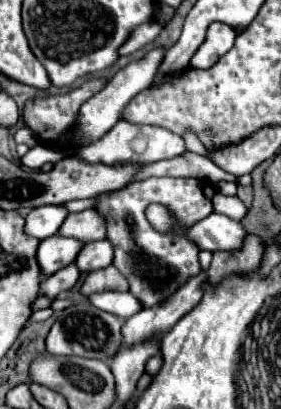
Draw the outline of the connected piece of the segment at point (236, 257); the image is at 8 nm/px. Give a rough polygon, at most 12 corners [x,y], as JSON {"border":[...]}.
{"border":[[245,235],[241,249],[215,251],[211,283],[261,263],[263,239]]}

